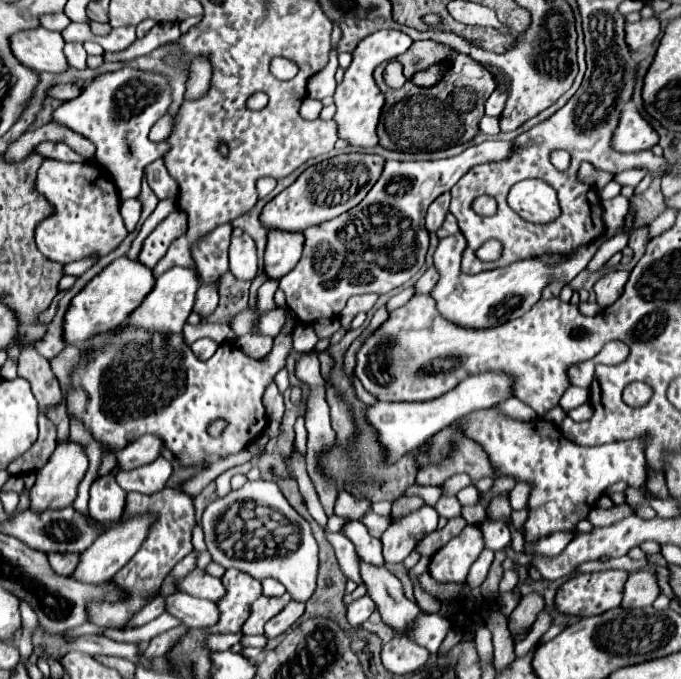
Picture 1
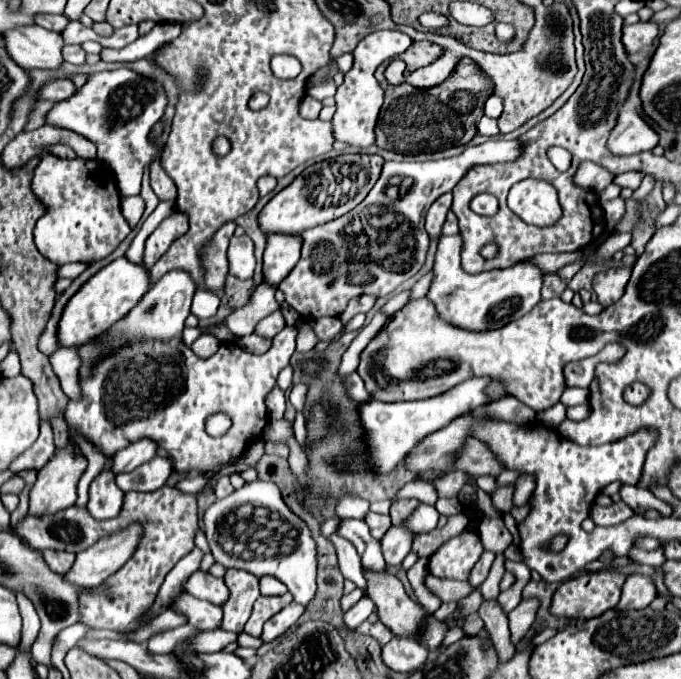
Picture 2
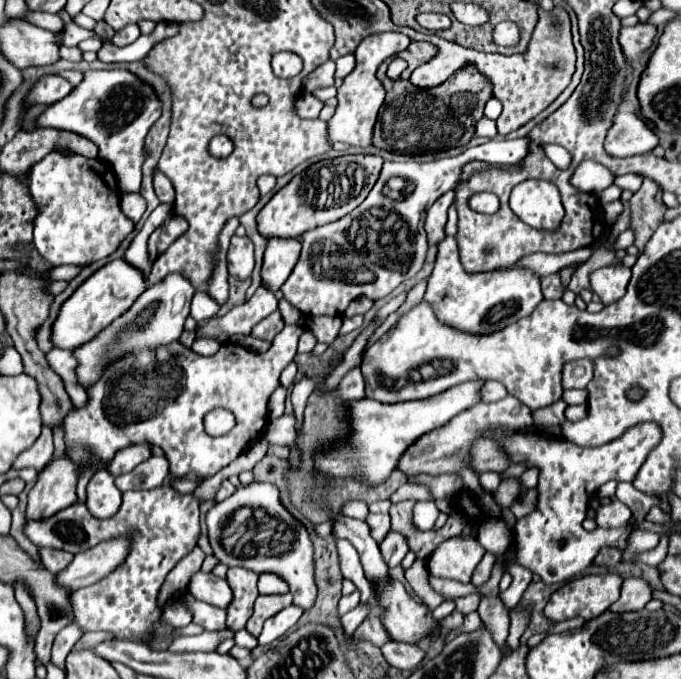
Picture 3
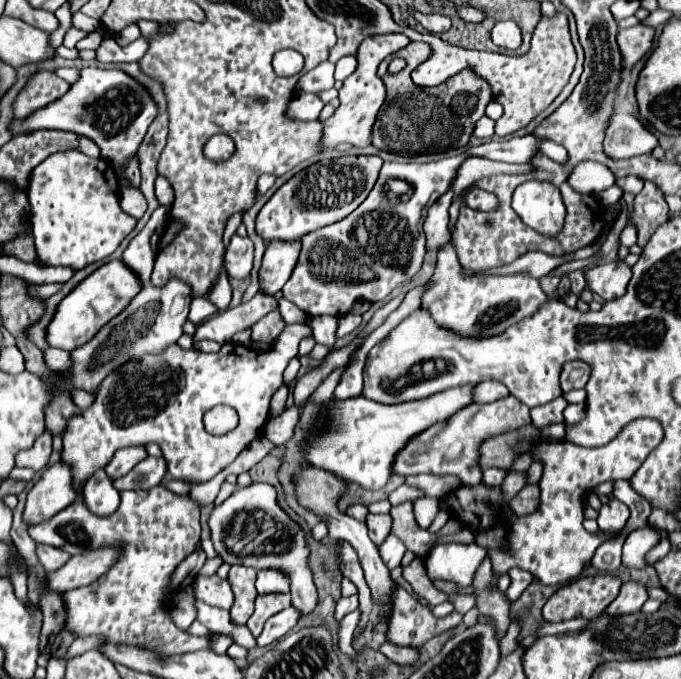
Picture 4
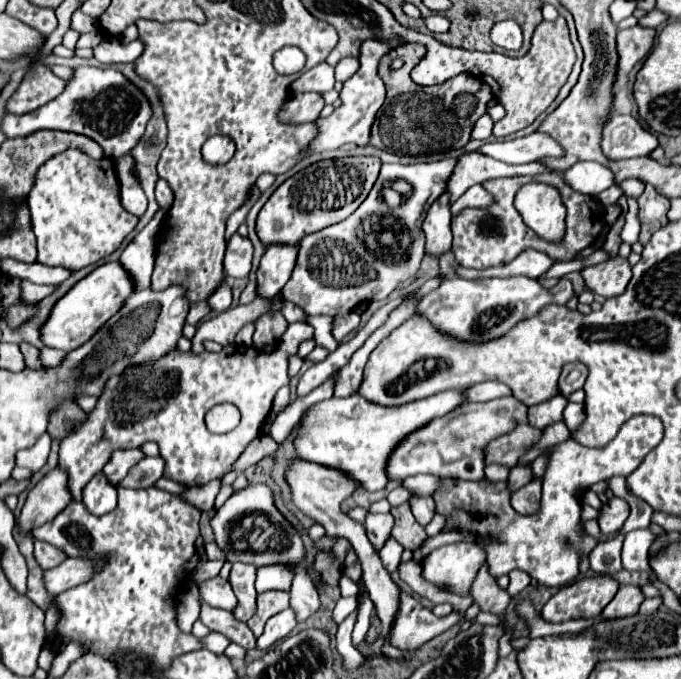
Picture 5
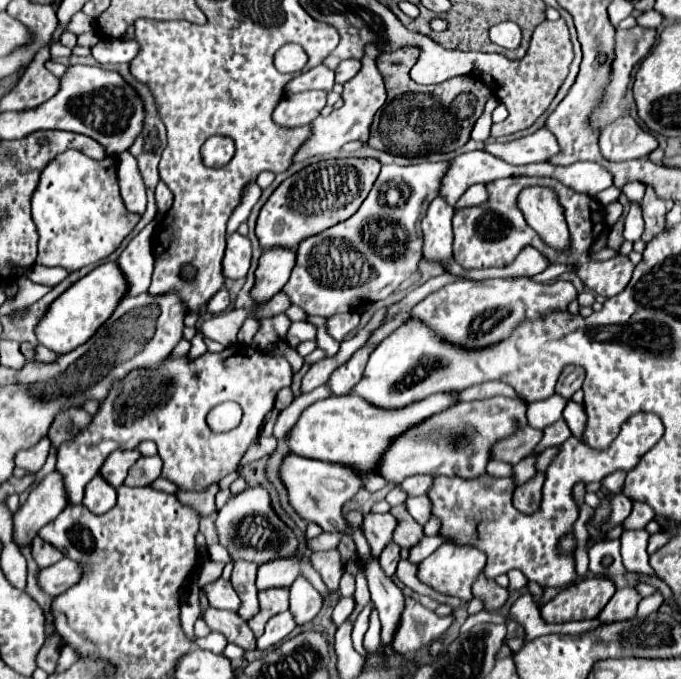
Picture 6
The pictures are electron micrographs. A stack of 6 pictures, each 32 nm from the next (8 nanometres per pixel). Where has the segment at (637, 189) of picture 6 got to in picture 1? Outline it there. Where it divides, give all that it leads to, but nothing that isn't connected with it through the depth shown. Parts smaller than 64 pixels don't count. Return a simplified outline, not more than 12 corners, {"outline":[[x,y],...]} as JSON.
{"outline":[[628,170],[616,174],[614,180],[622,186],[636,188],[644,170]]}

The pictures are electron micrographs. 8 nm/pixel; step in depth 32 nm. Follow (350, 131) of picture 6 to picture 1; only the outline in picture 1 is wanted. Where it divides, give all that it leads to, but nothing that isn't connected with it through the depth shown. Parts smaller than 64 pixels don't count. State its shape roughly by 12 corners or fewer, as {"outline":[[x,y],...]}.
{"outline":[[378,30],[352,52],[334,94],[338,138],[378,144],[384,94],[372,74],[412,44]]}

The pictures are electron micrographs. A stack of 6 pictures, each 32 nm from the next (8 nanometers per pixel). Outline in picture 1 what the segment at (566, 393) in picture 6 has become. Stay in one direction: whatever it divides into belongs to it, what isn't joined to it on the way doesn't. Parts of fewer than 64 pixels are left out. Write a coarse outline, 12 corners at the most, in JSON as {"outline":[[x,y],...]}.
{"outline":[[594,360],[568,368],[572,386],[588,388],[594,378]]}

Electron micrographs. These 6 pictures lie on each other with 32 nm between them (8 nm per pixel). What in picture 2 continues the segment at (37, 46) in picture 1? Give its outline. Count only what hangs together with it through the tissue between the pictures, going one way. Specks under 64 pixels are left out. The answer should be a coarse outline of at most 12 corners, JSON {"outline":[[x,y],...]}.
{"outline":[[40,26],[2,34],[24,70],[58,68],[62,36]]}

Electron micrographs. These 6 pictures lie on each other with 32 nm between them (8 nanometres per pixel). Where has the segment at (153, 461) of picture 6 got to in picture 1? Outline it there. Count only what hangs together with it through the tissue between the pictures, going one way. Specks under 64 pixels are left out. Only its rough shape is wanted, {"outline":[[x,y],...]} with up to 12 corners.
{"outline":[[160,456],[119,472],[126,492],[152,494],[166,486],[172,464]]}

